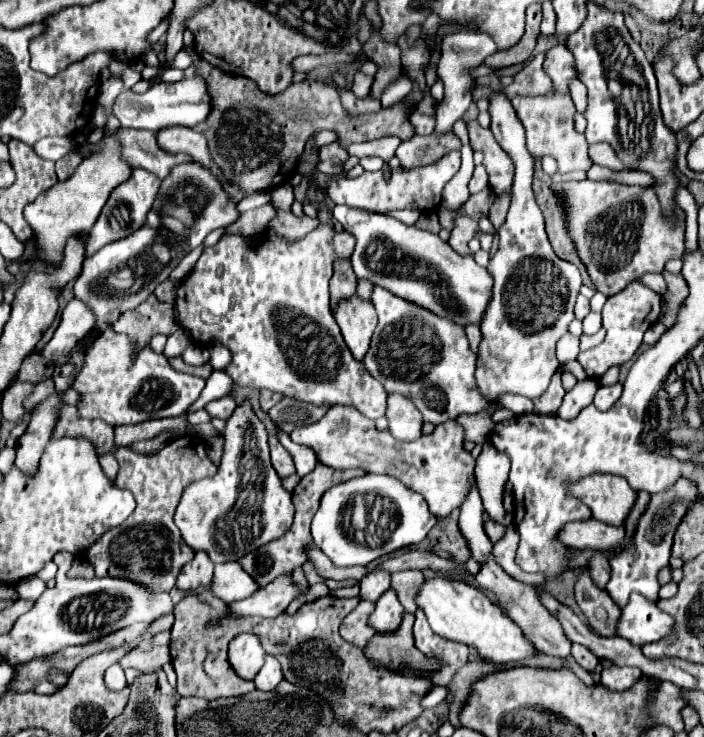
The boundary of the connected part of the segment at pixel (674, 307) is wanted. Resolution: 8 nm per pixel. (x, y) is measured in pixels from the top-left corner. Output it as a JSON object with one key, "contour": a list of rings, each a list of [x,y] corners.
{"contour":[[[666,270],[662,272],[664,278],[666,278],[666,284],[668,284],[668,290],[666,294],[662,296],[664,300],[664,308],[660,312],[660,320],[664,322],[666,328],[670,328],[676,320],[676,312],[678,312],[678,306],[680,302],[686,298],[688,294],[688,286],[686,286],[686,280],[682,278],[682,274],[668,274]]]}

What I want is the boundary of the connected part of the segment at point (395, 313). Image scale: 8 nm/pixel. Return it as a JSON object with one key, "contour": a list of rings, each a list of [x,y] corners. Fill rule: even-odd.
{"contour":[[[374,286],[372,302],[378,312],[378,326],[370,350],[364,356],[364,366],[380,380],[388,394],[404,394],[422,412],[422,418],[432,424],[442,424],[460,414],[476,414],[488,408],[490,402],[478,392],[474,380],[476,354],[470,350],[460,324],[434,316],[434,312],[418,304],[408,304],[408,300],[400,300],[400,296],[392,296],[392,292],[380,286]]]}

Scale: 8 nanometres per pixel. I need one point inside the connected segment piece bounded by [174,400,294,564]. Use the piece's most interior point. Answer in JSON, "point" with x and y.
{"point":[243,507]}

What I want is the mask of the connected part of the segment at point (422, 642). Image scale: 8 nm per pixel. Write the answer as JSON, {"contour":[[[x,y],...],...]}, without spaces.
{"contour":[[[416,610],[414,640],[416,640],[416,648],[420,652],[424,652],[426,656],[432,656],[434,660],[440,660],[440,672],[432,672],[432,682],[436,686],[450,684],[452,678],[454,678],[454,674],[468,660],[468,646],[444,640],[442,636],[436,636],[430,630],[424,612],[420,612],[420,610]]]}

